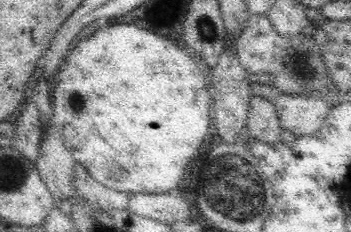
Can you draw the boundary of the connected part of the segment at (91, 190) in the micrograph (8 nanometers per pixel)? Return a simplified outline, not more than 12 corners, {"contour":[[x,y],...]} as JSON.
{"contour":[[74,165],[74,192],[94,209],[123,210],[131,195],[107,189]]}

